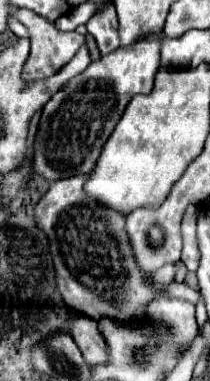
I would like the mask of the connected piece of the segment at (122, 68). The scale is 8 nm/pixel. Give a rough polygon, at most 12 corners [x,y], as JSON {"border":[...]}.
{"border":[[164,33],[90,63],[44,107],[34,167],[90,173]]}

